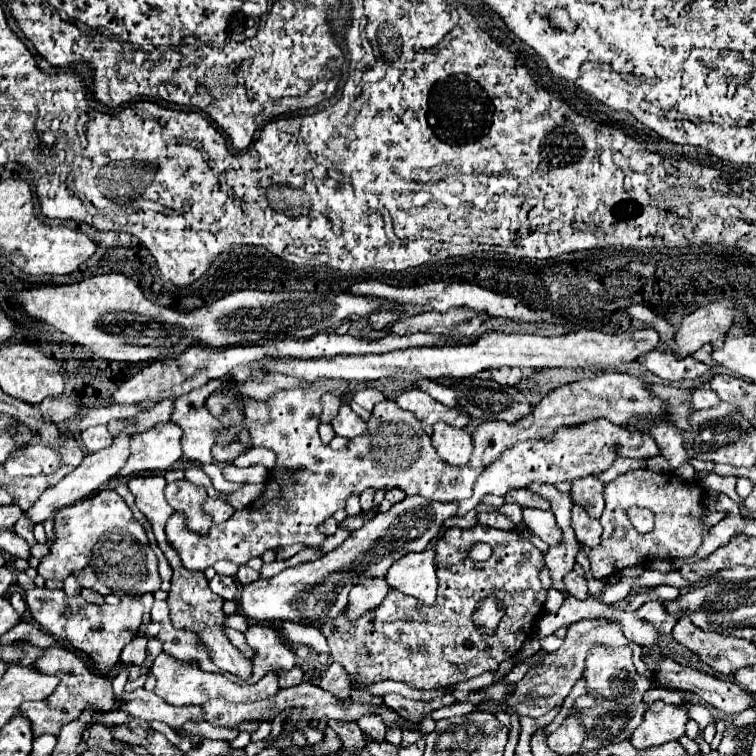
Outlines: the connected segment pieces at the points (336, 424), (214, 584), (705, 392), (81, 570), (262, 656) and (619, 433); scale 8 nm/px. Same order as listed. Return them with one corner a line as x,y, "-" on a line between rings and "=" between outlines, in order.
342,405
338,415
332,419
332,427
336,431
336,435
346,437
346,439
354,439
358,435
362,435
366,431
366,421
362,421
352,409
350,405
=
216,575
210,581
210,589
216,595
224,597
224,599
236,599
236,591
238,591
238,587
236,587
236,583
234,583
232,577
220,577
220,575
=
696,389
686,403
688,403
690,409
698,411
698,409
710,409
712,405
716,405
720,401
718,401
718,395
714,391
710,391
710,389
=
106,489
90,499
60,509
54,523
56,543
52,545
50,555
38,565
38,575
46,581
64,581
74,573
82,589
92,589
100,595
120,593
140,597
160,589
158,559
148,547
146,531
116,491
=
250,625
250,629
246,631
246,641
256,651
256,657
252,661
254,661
254,675
258,677
250,677
248,681
250,685
260,681
268,673
290,671
296,665
296,655
292,647
284,645
282,637
272,627
=
606,419
586,421
574,427
560,427
552,437
540,441
520,441
506,449
494,463
490,463
474,483
474,495
458,503
456,515
462,517
482,501
484,495
506,495
508,489
528,487
530,483
556,485
560,481
574,481
592,473
600,473
612,465
618,457
648,459
660,455
660,447
648,433
630,433

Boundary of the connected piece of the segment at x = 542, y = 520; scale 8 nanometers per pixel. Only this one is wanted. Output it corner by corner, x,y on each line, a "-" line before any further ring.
524,509
524,523
550,547
560,543
562,539
562,529
556,525
554,515
546,513
542,509

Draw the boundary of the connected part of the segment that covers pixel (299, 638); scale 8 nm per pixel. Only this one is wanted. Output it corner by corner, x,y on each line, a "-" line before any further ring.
282,621
282,637
292,645
308,645
316,653
328,653
330,655
330,651
324,647
324,635
316,627
290,625
290,623

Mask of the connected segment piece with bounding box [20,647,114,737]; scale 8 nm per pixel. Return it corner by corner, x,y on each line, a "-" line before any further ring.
62,647
44,649
44,655
40,655
34,661
34,669
40,673
46,673
46,675
56,675
60,679
58,687
54,689
54,693
48,699
20,705
20,713
26,719
30,719
30,723
32,723
34,737
40,737
44,733
58,737
62,725
76,721
80,717
80,713
88,709
88,705
92,711
110,711
114,707
112,679
110,677
98,677
88,663
84,663
78,655
74,655
68,649
62,649

